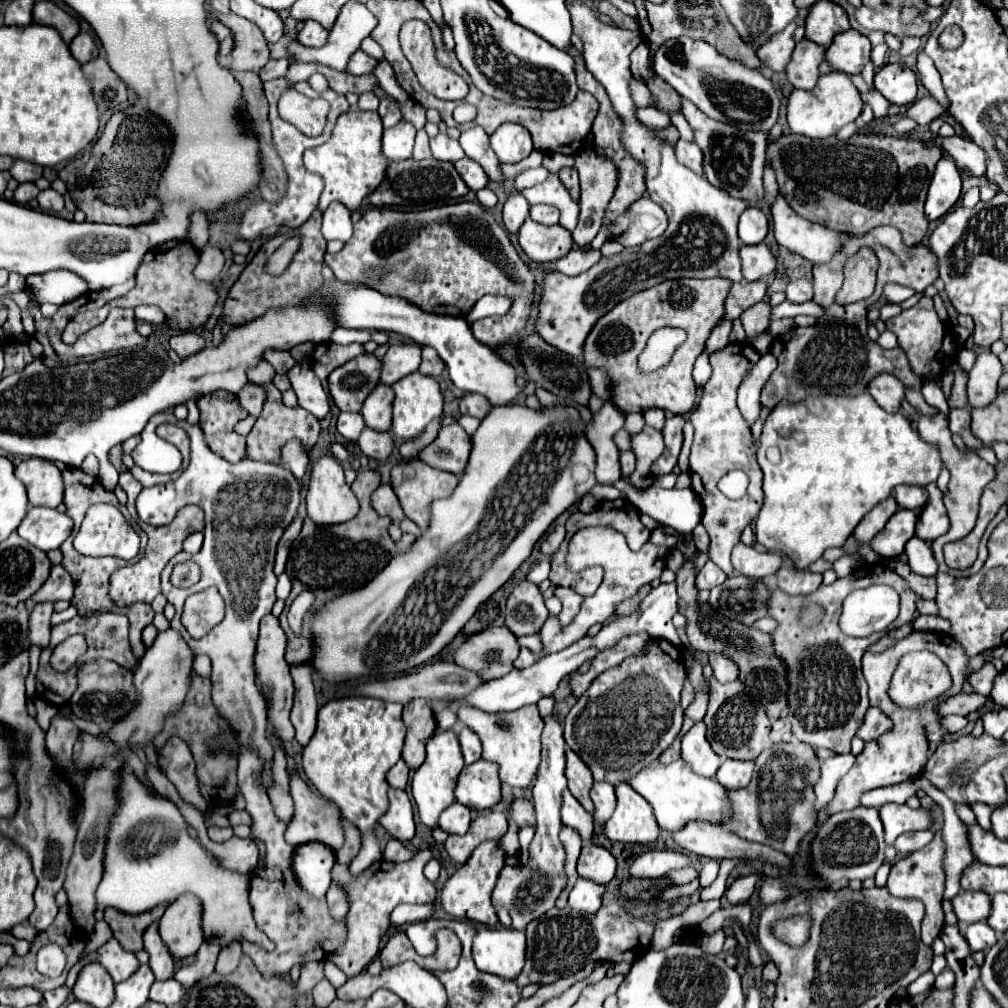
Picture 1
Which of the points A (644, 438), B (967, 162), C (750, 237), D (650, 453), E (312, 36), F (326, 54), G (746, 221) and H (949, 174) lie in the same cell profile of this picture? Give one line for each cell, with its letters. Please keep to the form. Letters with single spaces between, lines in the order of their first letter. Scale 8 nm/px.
A D
B
C G
E
F
H

